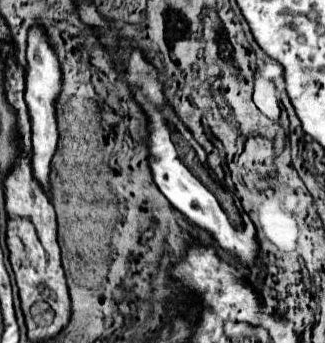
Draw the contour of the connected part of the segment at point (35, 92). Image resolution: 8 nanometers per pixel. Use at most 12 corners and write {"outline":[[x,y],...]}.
{"outline":[[44,30],[28,34],[32,168],[48,192],[58,144],[60,62]]}

